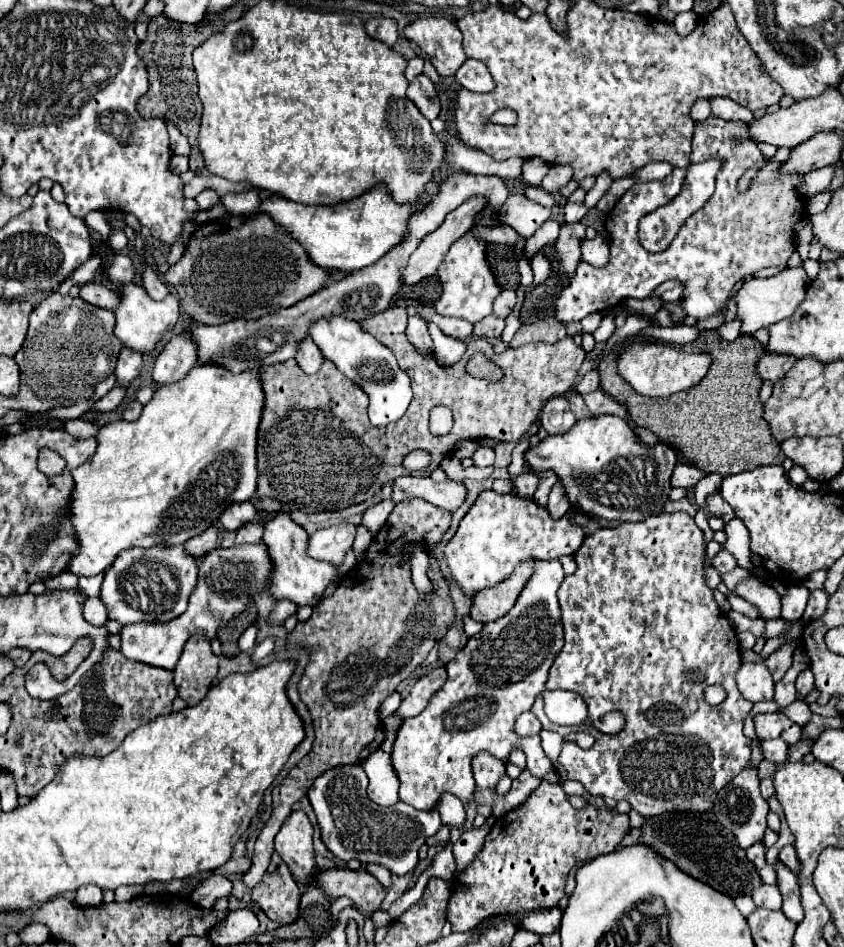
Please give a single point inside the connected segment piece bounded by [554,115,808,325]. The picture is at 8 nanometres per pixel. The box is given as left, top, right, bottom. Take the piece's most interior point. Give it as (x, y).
(736, 234)

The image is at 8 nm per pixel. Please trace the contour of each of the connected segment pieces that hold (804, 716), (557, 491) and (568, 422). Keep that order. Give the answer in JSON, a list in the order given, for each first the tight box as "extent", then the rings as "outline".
[{"extent":[782,699,812,727],"outline":[[[796,699],[794,703],[790,703],[786,709],[782,709],[782,713],[786,713],[792,721],[796,721],[800,727],[804,727],[808,721],[810,721],[810,715],[812,715],[812,711],[810,711],[810,707],[808,707],[808,703],[806,701],[802,701],[802,699]]]},{"extent":[548,481,570,517],"outline":[[[556,481],[550,491],[550,497],[548,497],[548,509],[550,509],[552,517],[562,517],[568,511],[568,507],[570,507],[570,501],[564,491],[564,485],[562,485],[562,481]]]},{"extent":[540,397,576,435],"outline":[[[566,397],[550,399],[540,413],[540,425],[548,431],[548,435],[562,435],[570,431],[574,423],[576,423],[576,417],[572,415]]]}]

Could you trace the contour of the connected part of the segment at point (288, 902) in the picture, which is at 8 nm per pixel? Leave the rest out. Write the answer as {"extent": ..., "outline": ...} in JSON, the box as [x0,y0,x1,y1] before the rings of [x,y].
{"extent":[250,853,300,925],"outline":[[[274,853],[270,867],[262,881],[250,891],[250,899],[256,907],[260,907],[268,919],[276,921],[278,925],[288,925],[298,917],[298,897],[300,889],[284,865],[284,861]]]}

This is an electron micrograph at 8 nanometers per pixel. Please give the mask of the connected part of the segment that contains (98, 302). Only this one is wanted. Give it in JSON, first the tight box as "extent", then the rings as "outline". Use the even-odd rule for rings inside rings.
{"extent":[80,283,120,309],"outline":[[[86,283],[80,287],[80,297],[88,301],[90,305],[102,307],[102,309],[116,309],[120,305],[120,295],[104,285],[98,283]]]}

